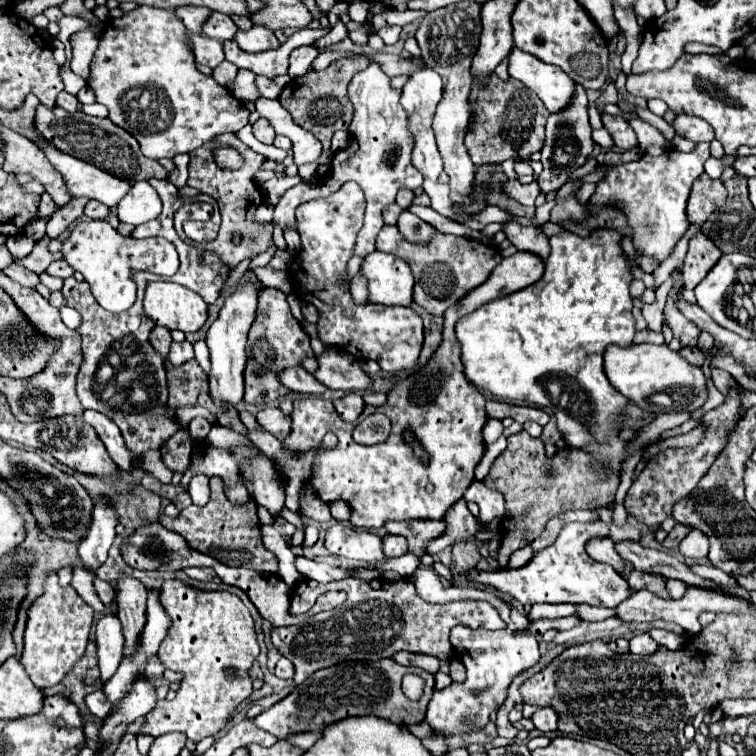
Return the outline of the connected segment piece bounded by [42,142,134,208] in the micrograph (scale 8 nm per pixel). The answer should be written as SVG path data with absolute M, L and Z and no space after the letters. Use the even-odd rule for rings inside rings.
M50 142L42 146L48 160L54 164L54 168L64 176L66 186L72 196L86 196L92 200L100 200L106 206L118 206L118 202L130 192L134 182L114 178L112 174L106 174L104 170L76 160L74 156L62 154L58 148L52 148Z

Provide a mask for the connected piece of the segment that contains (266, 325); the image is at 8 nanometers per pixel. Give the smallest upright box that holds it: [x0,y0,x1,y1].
[244,288,314,406]

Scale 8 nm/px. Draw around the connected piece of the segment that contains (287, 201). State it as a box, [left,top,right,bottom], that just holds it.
[274,64,424,258]

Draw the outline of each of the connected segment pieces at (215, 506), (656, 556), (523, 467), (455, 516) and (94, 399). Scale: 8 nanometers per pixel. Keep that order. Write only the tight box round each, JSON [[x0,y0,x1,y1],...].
[[158,478,278,574],[616,542,750,602],[484,430,620,570],[426,498,484,554],[62,272,182,452]]

